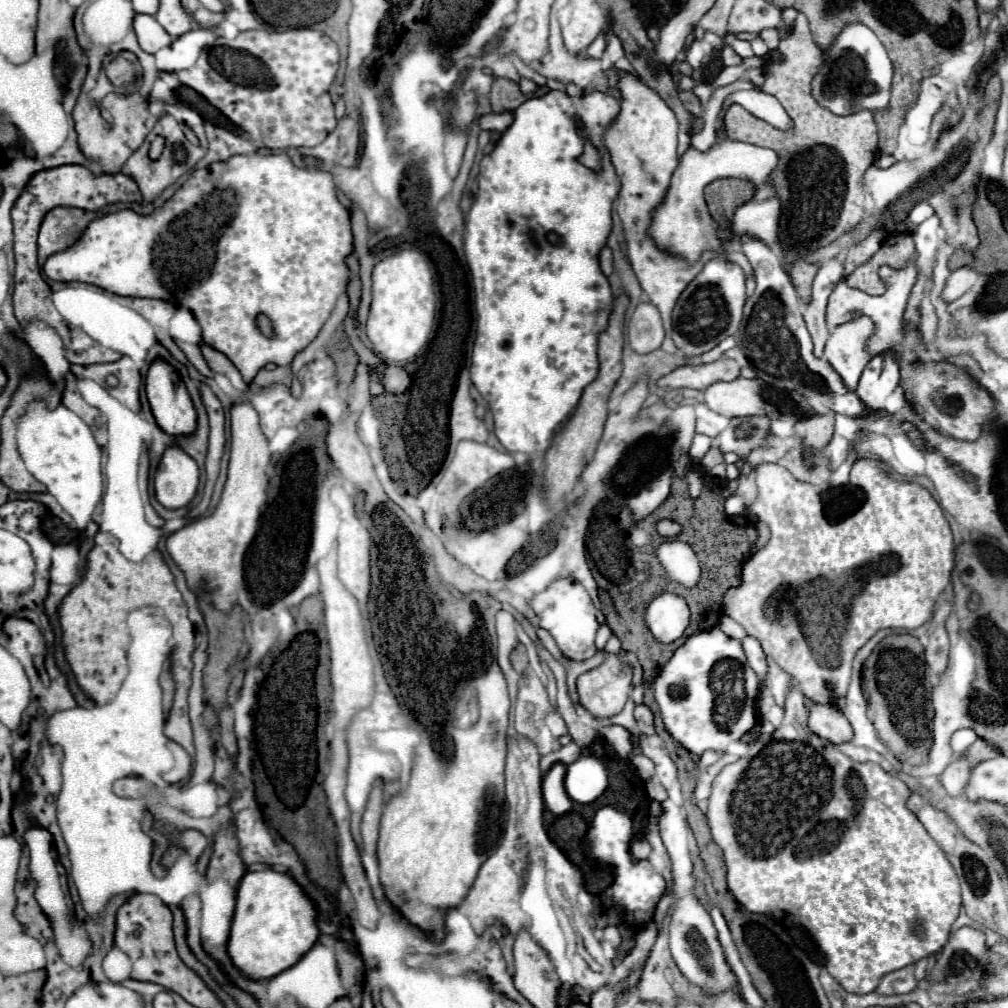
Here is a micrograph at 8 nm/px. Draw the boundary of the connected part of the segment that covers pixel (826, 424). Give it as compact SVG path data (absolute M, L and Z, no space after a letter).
M825 411L801 419L795 427L795 433L803 439L803 445L809 451L817 451L825 447L833 437L833 413Z

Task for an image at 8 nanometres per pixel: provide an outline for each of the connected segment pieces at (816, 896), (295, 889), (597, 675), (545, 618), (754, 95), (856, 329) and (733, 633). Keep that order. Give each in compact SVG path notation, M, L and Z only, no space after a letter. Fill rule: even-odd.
M791 683L789 693L785 697L783 725L775 729L771 737L761 735L751 745L751 751L745 757L727 765L713 781L713 793L709 797L709 809L707 809L707 823L711 827L713 841L723 849L725 863L727 863L727 885L729 885L729 891L735 895L735 899L751 913L771 915L778 923L785 918L787 928L803 925L813 935L821 953L825 955L827 971L851 993L859 993L859 995L873 993L879 987L883 975L903 969L921 957L939 953L943 945L949 941L951 925L955 923L961 909L961 887L957 881L957 873L953 873L953 865L949 865L949 859L945 857L941 847L933 841L933 837L929 837L927 829L905 807L905 783L899 777L885 773L877 763L857 763L849 759L837 747L827 745L825 739L809 731L805 695L801 693L801 687L797 683ZM913 921L925 923L927 939L913 937Z
M275 869L245 873L245 877L241 879L241 885L239 885L237 907L235 907L233 925L231 925L231 937L227 943L227 951L229 951L233 965L237 967L237 971L243 977L253 979L253 981L271 979L271 977L279 975L281 971L293 967L313 947L313 943L319 937L315 915L317 913L315 913L311 899L303 895L301 887L287 873L281 873Z
M607 655L607 661L577 677L579 703L595 717L617 715L631 687L631 667L623 667L617 655Z
M563 575L555 579L549 587L535 593L529 605L537 617L535 625L551 633L551 637L555 639L557 647L565 657L575 661L585 661L597 653L595 649L595 635L599 631L597 609L585 587L573 575Z
M757 87L749 89L749 91L735 91L735 93L727 95L723 107L727 109L733 103L743 105L751 115L771 123L777 129L789 129L791 127L791 119L785 113L785 109L781 107L781 103L773 95L767 95Z
M859 317L857 321L837 327L825 345L825 359L837 369L841 379L847 381L847 389L857 387L861 371L869 363L869 349L865 349L869 333L873 333L873 321Z
M721 617L719 627L721 627L729 637L733 637L733 639L745 639L745 637L747 637L745 629L743 629L741 625L737 625L737 621L733 621L731 617Z

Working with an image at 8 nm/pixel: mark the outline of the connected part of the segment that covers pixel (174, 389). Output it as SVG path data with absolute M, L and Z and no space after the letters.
M157 359L151 367L149 367L149 373L147 373L147 379L145 379L145 391L147 391L147 399L149 399L149 405L151 405L151 411L157 419L157 425L169 433L169 435L189 435L193 433L193 429L197 427L197 413L193 409L193 403L191 403L191 397L185 389L185 383L181 381L179 373L167 365L165 361Z

